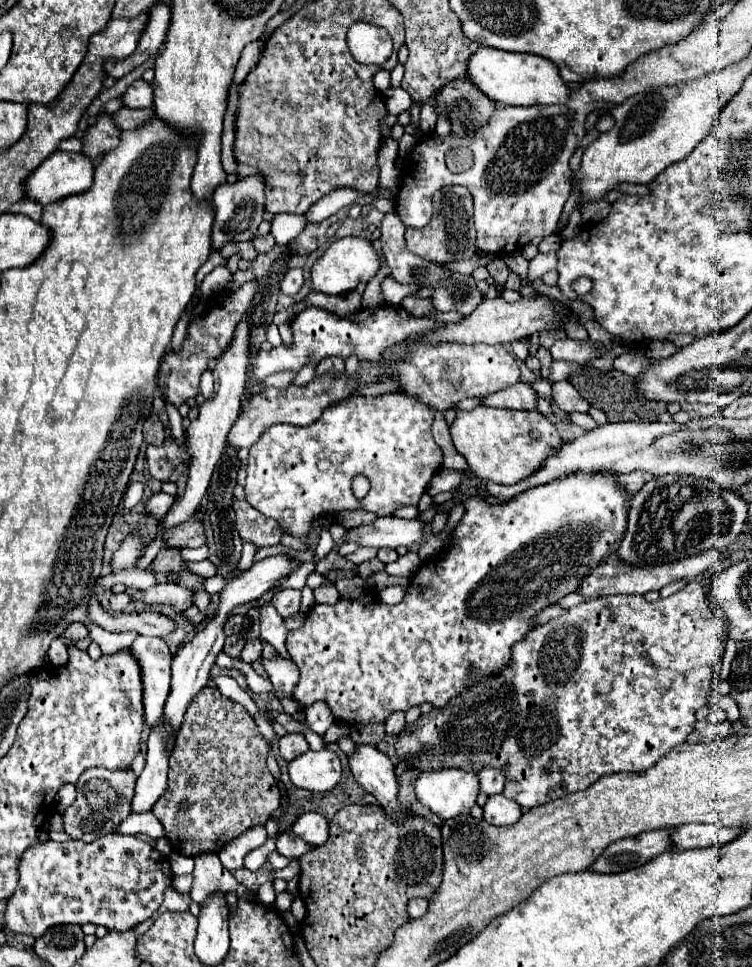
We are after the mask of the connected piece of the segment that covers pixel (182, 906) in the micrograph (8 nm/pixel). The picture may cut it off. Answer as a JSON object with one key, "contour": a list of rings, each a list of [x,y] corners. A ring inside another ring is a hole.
{"contour":[[[168,888],[168,894],[164,894],[164,902],[160,906],[160,914],[162,912],[188,912],[192,904],[190,894],[180,894],[174,888]]]}

